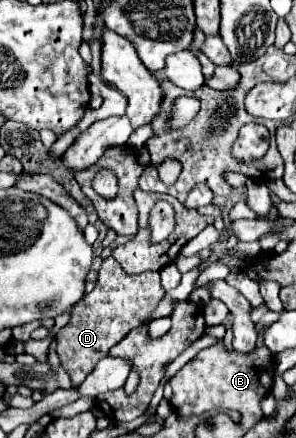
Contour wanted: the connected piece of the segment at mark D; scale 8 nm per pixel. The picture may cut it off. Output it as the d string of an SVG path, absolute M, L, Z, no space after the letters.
M112 256L102 262L94 290L86 294L82 302L78 302L78 306L74 306L70 322L56 334L56 352L62 366L70 374L74 388L84 382L84 378L94 370L98 360L102 360L114 344L118 344L132 328L138 328L152 318L164 294L166 290L160 284L158 272L142 272L138 276L130 276L124 274L122 266Z

